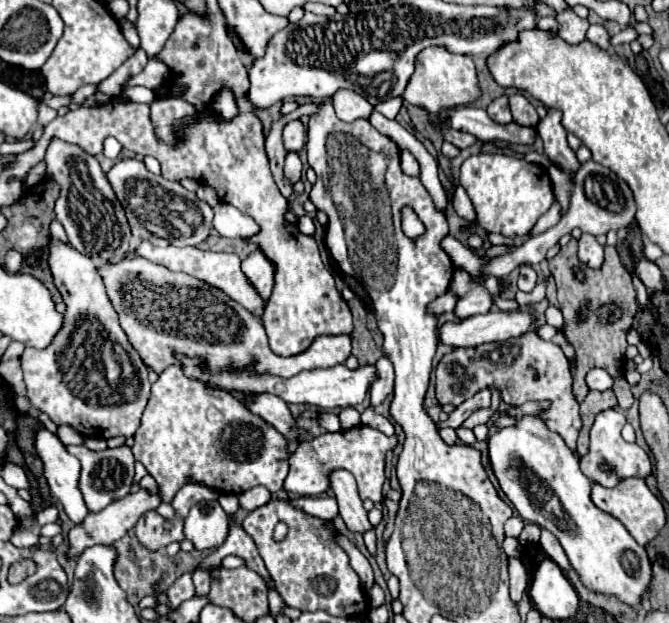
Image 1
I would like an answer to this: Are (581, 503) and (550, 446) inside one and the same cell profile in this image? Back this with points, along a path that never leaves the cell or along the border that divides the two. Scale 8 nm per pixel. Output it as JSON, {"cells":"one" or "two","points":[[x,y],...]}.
{"cells":"one","points":[[563,471]]}

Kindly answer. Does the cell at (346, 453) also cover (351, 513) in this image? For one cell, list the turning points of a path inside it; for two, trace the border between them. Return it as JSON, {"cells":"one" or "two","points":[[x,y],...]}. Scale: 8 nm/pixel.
{"cells":"two","points":[[330,488],[329,474],[332,471],[337,471],[338,469],[348,470],[356,478],[358,491],[360,497],[363,500]]}

